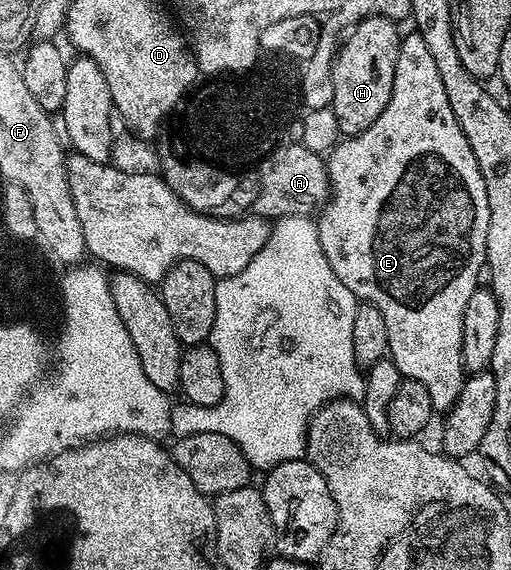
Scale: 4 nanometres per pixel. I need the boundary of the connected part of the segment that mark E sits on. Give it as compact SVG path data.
M417 33L404 34L399 40L397 65L393 93L389 97L389 105L385 105L385 113L369 125L359 135L340 138L326 156L327 182L329 198L317 215L317 226L321 237L321 249L325 249L325 261L329 261L329 269L337 273L337 281L355 295L356 300L377 305L381 317L385 317L385 326L389 328L389 358L395 363L402 378L415 379L427 387L432 406L439 413L446 413L457 401L463 388L465 372L461 361L461 321L465 321L465 304L473 297L475 288L480 286L479 272L484 270L487 262L487 238L489 237L489 193L485 193L485 177L477 165L477 157L457 121L453 117L453 105L449 105L449 96L445 93L445 84L441 82L441 73L433 61L425 40Z

